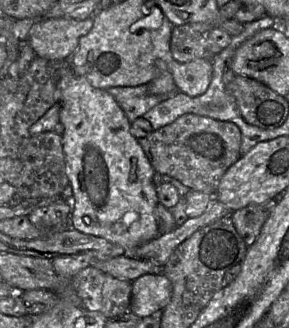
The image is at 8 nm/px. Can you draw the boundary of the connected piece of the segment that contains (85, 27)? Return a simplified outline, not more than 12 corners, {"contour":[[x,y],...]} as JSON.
{"contour":[[43,18],[29,31],[37,56],[70,60],[93,26],[86,19]]}

